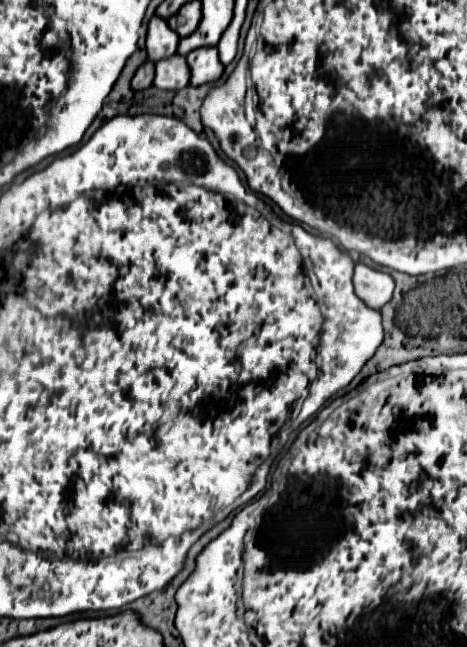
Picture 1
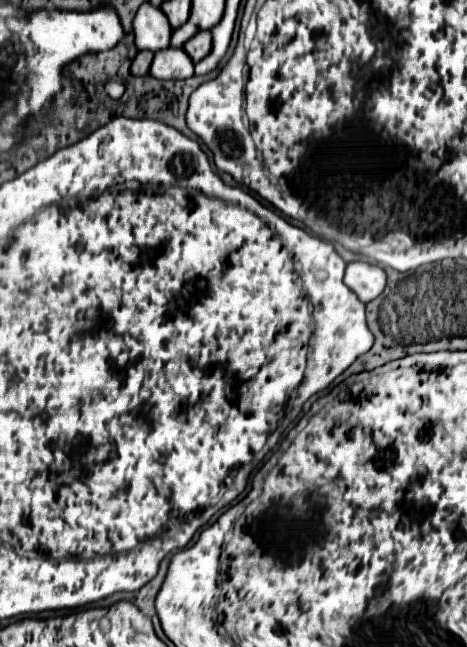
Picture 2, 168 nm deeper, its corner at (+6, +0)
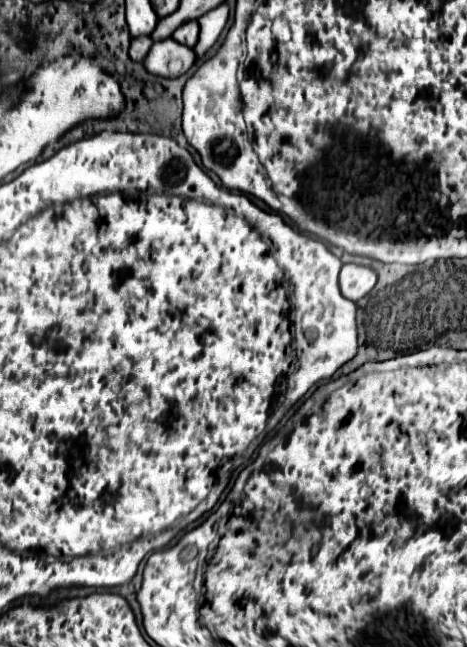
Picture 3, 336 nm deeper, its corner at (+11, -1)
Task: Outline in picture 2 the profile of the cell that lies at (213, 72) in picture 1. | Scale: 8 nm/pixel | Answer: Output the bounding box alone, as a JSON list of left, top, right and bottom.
[183,32,211,62]

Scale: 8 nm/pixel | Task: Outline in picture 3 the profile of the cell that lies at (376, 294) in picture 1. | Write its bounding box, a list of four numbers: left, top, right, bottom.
[340,263,376,301]

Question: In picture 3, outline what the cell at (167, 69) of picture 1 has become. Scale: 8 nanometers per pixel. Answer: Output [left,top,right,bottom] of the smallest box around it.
[144,39,196,77]

